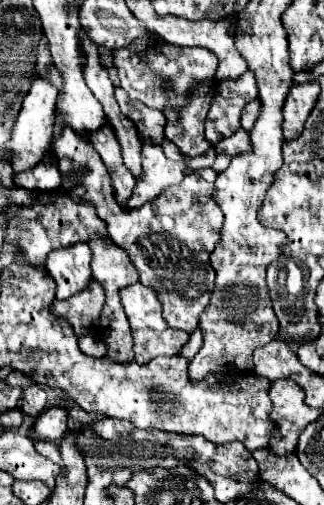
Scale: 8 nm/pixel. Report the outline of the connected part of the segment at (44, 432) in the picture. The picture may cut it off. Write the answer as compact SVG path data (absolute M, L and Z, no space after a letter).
M50 406L44 410L34 422L32 438L62 438L68 430L68 412L66 406Z

